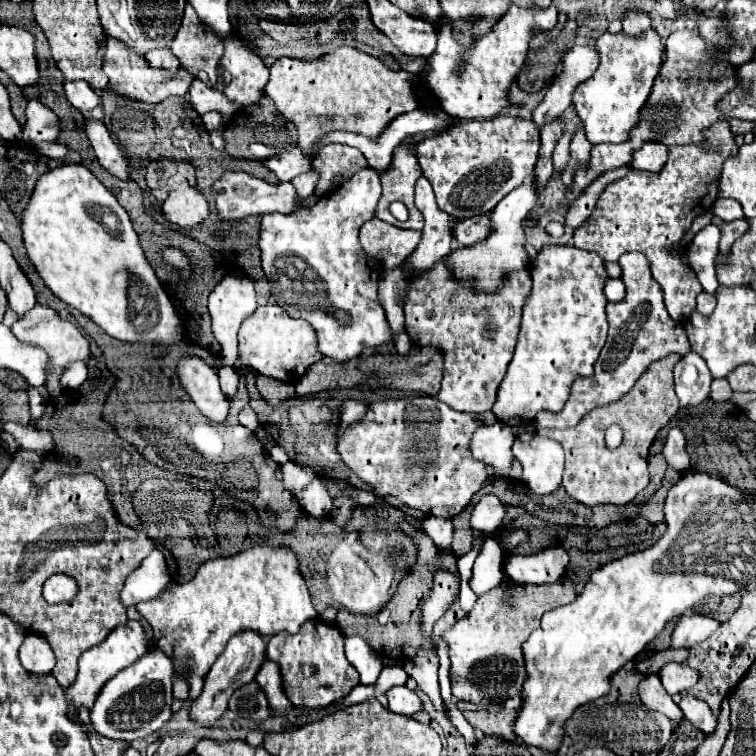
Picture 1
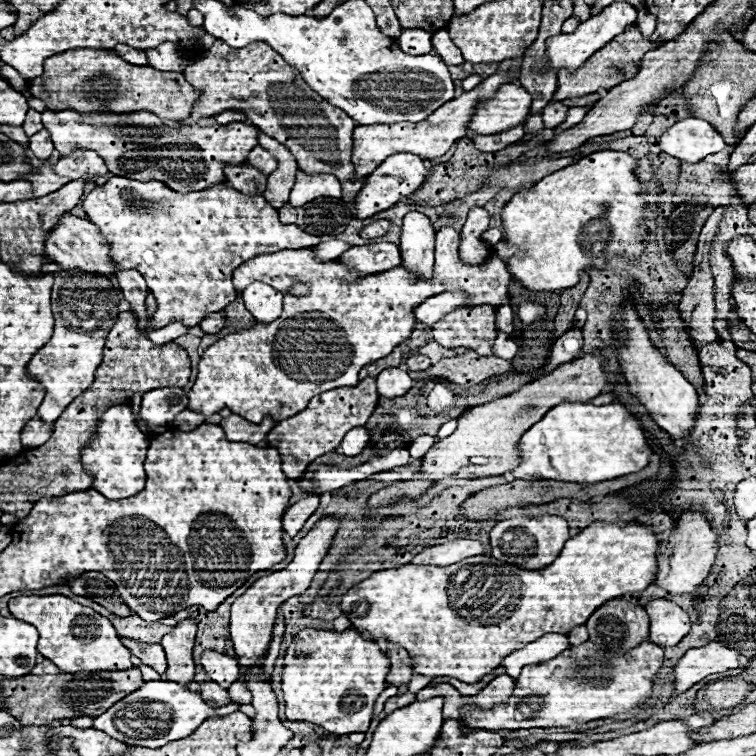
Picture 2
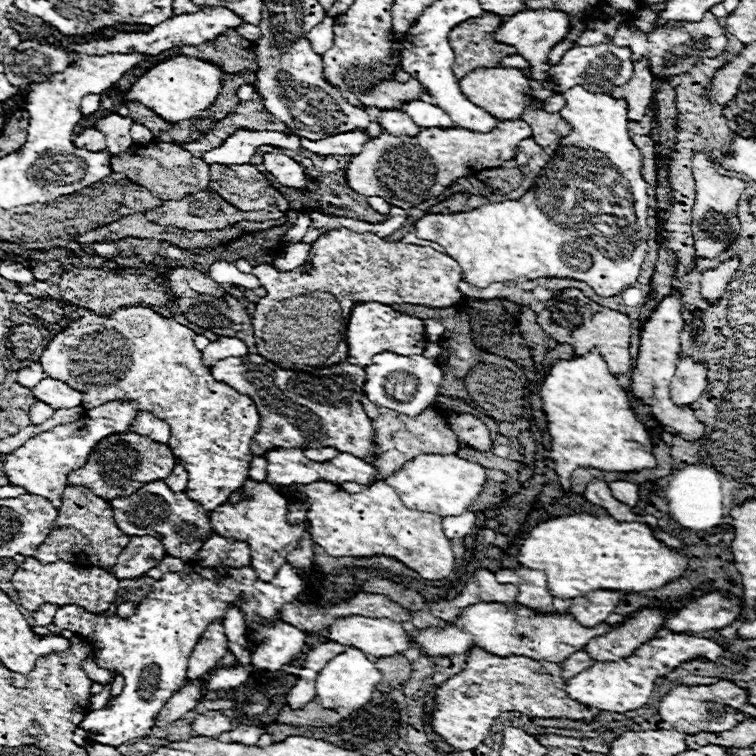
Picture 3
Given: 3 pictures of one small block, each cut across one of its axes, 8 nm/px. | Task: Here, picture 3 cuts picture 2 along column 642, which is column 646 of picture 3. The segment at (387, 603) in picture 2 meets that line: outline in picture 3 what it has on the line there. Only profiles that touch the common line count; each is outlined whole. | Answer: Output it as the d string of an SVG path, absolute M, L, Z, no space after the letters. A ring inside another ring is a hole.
M572 514L554 520L540 522L534 526L520 546L518 562L532 570L542 570L548 578L546 586L552 596L558 598L578 598L586 596L590 590L620 590L620 592L644 592L652 588L660 588L676 576L682 576L686 570L686 556L666 548L658 542L650 530L650 526L642 522L616 522L612 516L592 516L592 514Z

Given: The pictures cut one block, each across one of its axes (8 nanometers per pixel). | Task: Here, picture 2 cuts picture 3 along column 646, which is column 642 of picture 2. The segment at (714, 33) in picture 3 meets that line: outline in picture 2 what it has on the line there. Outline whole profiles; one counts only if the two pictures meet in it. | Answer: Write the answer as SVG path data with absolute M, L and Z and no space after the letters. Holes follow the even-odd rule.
M636 26L626 28L614 40L610 40L610 44L606 44L604 48L594 52L594 56L590 56L590 60L586 60L586 64L582 64L582 68L578 68L576 72L568 72L566 68L562 68L558 72L558 90L554 92L554 98L550 102L562 102L562 100L568 100L568 98L580 98L580 96L588 96L588 94L598 92L598 90L608 90L608 88L618 86L624 80L612 80L612 72L616 72L614 78L622 78L618 74L620 70L624 70L628 66L630 68L638 68L638 64L644 58L644 54L654 50L654 48L656 48L656 44L650 42L648 38L644 38L642 32ZM602 76L604 76L604 80L602 80Z

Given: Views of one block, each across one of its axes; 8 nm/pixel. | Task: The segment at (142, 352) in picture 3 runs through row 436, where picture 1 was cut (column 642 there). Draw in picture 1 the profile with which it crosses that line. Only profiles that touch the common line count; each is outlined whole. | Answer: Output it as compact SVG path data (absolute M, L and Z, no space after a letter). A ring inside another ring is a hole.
M716 122L706 132L708 146L672 146L666 166L658 174L628 170L628 174L602 190L590 218L574 230L574 246L602 254L606 262L616 262L626 252L642 252L652 266L652 276L664 290L668 314L682 322L696 308L696 296L702 292L694 272L684 266L684 252L672 254L670 246L680 242L692 220L712 208L718 196L718 174L722 162L738 152L734 136L726 122Z

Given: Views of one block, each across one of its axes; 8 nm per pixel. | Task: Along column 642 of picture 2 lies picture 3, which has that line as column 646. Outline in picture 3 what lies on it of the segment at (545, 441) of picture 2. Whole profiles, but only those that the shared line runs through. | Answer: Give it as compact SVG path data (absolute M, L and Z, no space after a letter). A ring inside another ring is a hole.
M598 350L572 360L556 360L544 378L540 398L552 438L550 454L556 462L554 470L566 492L572 488L572 472L576 468L636 472L656 466L648 430L636 420L626 388L610 374Z

